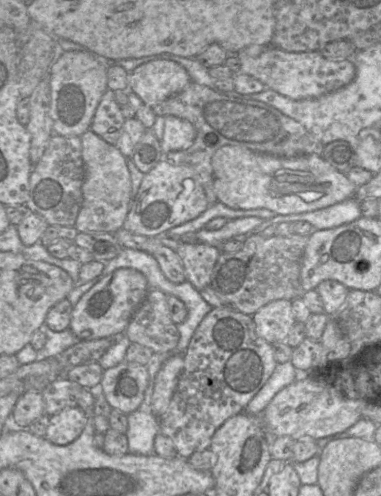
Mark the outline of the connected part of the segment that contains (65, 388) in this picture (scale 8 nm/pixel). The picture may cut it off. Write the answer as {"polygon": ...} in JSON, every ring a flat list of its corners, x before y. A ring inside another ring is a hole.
{"polygon":[[63,376,49,384,41,393,45,403,45,414,52,416,61,410,78,406,82,386]]}

